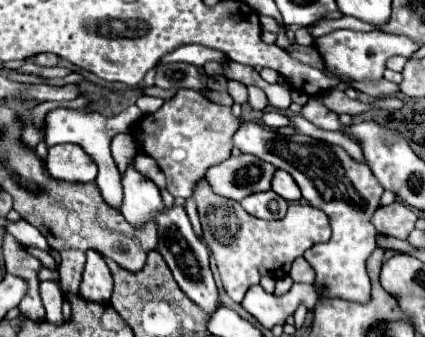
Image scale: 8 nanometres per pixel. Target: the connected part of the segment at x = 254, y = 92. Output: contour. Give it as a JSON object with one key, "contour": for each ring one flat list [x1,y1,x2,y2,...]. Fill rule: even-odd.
{"contour":[[249,87,249,103,253,109,263,111,267,107,267,97,259,87]]}

